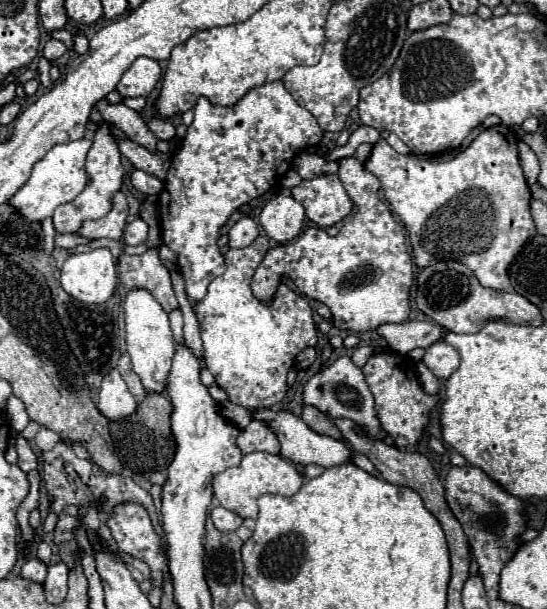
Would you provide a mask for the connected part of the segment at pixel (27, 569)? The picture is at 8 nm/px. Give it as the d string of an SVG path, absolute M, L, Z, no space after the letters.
M33 556L33 558L29 558L29 560L23 564L21 576L27 578L27 580L33 580L33 582L43 584L43 582L45 582L45 576L47 576L47 564L43 564L37 556Z

